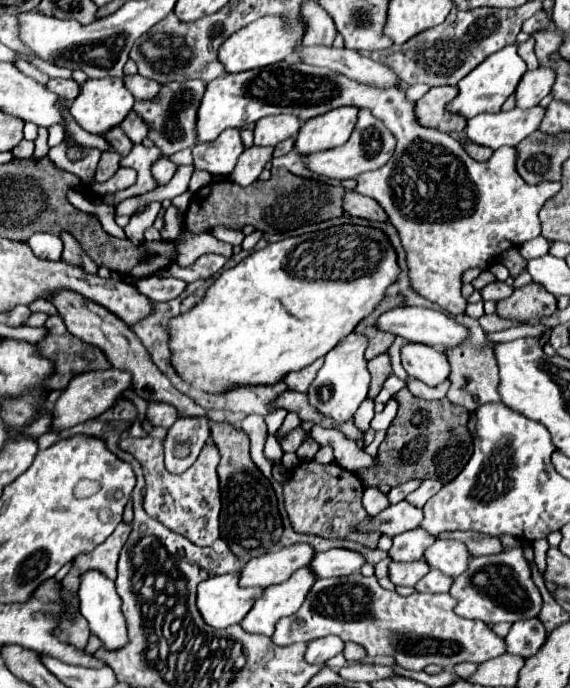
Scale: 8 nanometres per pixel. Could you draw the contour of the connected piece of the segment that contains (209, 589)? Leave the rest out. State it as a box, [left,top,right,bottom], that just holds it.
[196,574,262,630]

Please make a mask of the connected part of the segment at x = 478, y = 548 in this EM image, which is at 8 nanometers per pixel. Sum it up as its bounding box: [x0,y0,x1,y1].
[436,532,502,556]

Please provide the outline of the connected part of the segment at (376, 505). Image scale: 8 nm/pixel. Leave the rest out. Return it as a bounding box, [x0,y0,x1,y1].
[362,488,388,516]

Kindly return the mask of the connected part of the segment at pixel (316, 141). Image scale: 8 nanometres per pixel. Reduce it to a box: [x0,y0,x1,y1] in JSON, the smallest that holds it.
[294,106,358,156]

